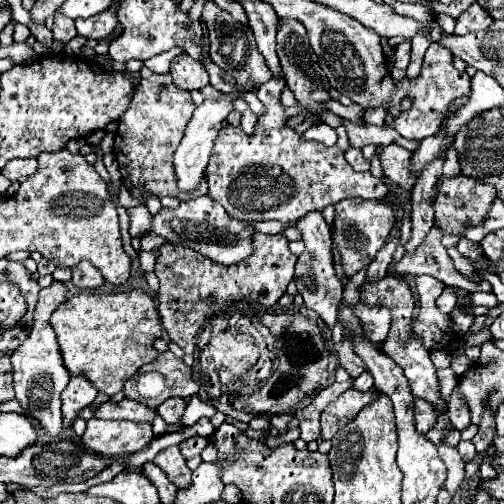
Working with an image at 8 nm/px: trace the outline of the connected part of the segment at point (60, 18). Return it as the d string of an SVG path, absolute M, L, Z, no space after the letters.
M58 10L58 12L54 14L54 26L52 26L52 32L54 32L54 40L66 46L66 44L76 36L74 20L70 20L68 16L60 14L60 10Z

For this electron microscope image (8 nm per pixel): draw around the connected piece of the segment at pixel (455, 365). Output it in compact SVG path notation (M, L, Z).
M465 354L453 357L454 358L452 358L451 360L451 368L458 376L461 376L468 370L468 368L470 368L469 365L471 365L471 361L467 358Z

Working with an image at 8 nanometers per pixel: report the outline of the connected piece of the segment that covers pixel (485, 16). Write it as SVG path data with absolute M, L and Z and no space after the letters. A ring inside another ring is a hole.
M472 4L458 20L456 20L456 36L466 36L470 32L478 32L478 30L486 30L490 24L494 22L494 18L478 4Z

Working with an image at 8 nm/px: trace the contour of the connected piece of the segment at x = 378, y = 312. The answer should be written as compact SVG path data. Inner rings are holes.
M362 302L355 305L355 313L360 319L363 330L364 338L366 340L374 340L374 344L382 342L388 336L388 328L392 322L390 310L386 310L384 306L368 306Z

